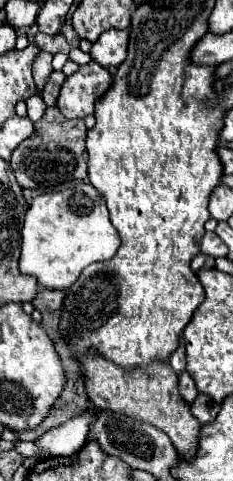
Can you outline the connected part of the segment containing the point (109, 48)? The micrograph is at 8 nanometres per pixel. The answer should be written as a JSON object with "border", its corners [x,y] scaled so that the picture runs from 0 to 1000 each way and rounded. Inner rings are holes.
{"border":[[[472,60],[438,69],[438,77],[412,89],[395,89],[386,119],[446,139],[472,139],[472,135],[506,139],[541,123],[549,85],[558,85],[558,60],[532,60],[532,64]]]}

